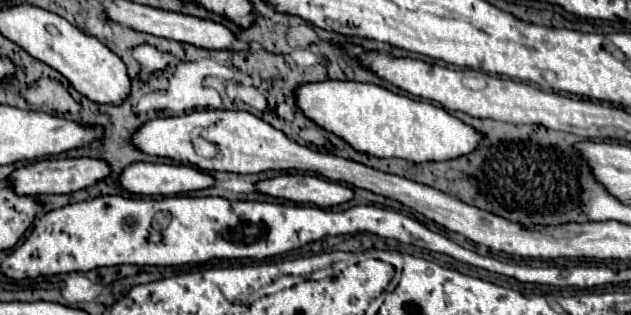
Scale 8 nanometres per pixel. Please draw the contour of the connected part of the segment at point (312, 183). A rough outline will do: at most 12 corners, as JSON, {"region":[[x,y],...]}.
{"region":[[279,175],[257,189],[295,203],[337,207],[351,187],[315,175]]}

